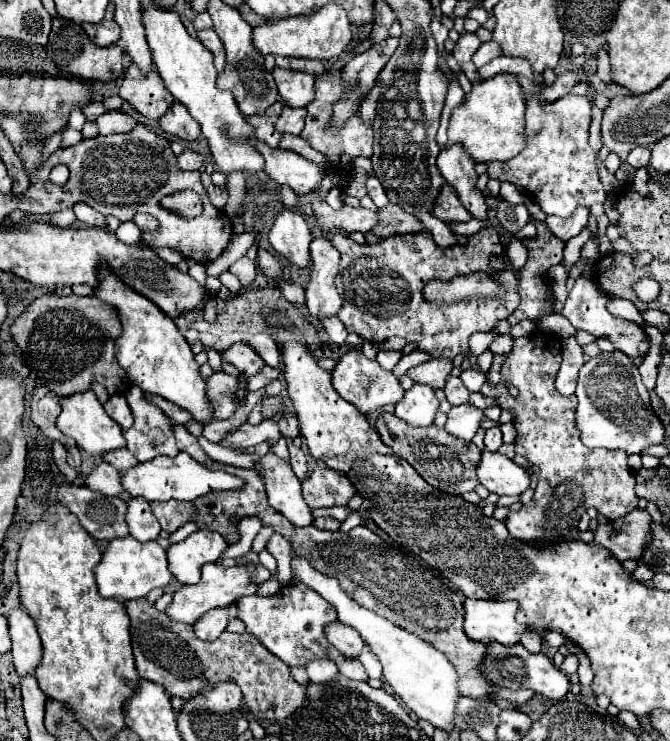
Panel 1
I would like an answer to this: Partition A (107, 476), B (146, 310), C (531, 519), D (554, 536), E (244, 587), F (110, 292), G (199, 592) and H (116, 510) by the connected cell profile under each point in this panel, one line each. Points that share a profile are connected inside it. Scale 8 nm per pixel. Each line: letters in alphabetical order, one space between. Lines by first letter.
A
B F
C D
E G
H

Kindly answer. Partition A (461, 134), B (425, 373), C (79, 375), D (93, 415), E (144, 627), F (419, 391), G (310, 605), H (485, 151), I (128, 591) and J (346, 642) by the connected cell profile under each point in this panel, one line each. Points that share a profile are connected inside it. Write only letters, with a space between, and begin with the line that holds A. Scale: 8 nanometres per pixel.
A H
B
C
D
E
F
G
I
J

